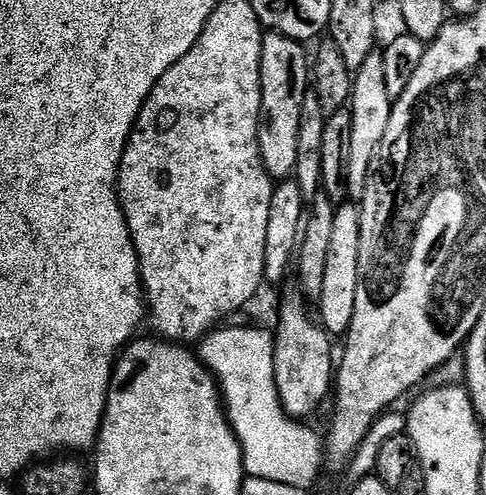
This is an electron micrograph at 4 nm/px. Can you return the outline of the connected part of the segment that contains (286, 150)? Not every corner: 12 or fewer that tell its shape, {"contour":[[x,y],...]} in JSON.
{"contour":[[264,34],[259,159],[290,180],[309,90],[297,39]]}

